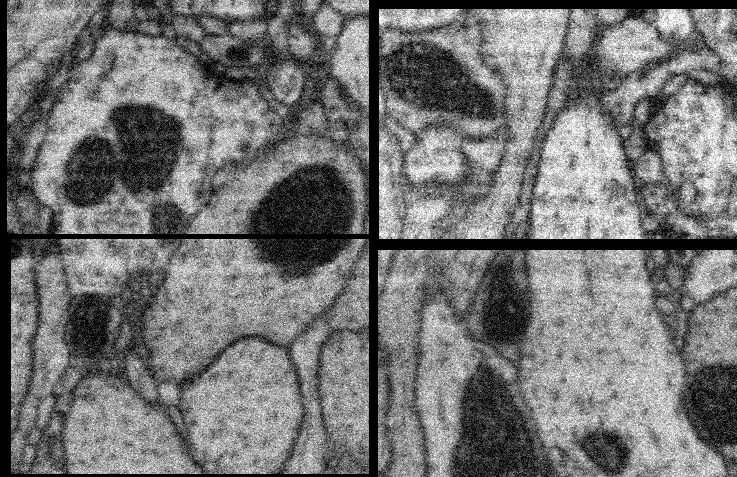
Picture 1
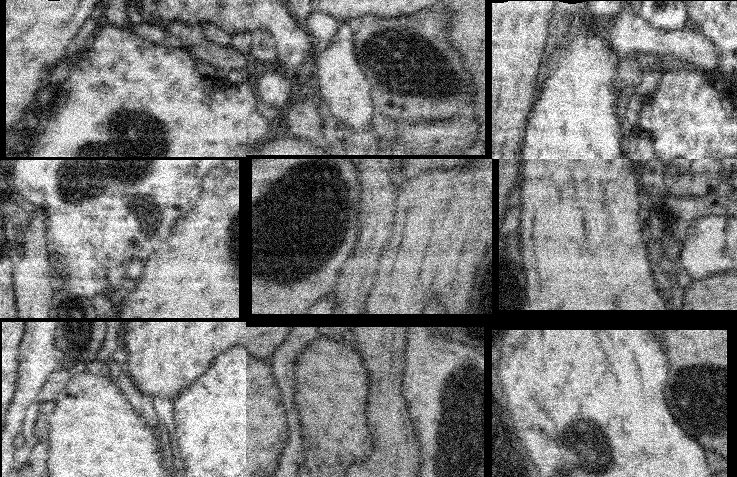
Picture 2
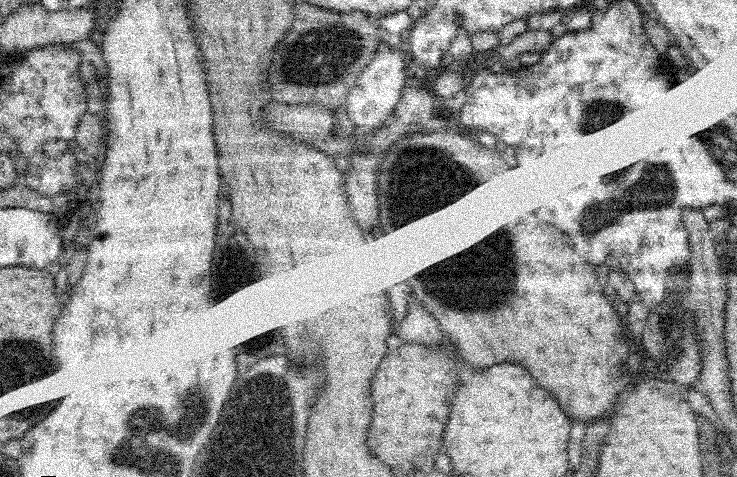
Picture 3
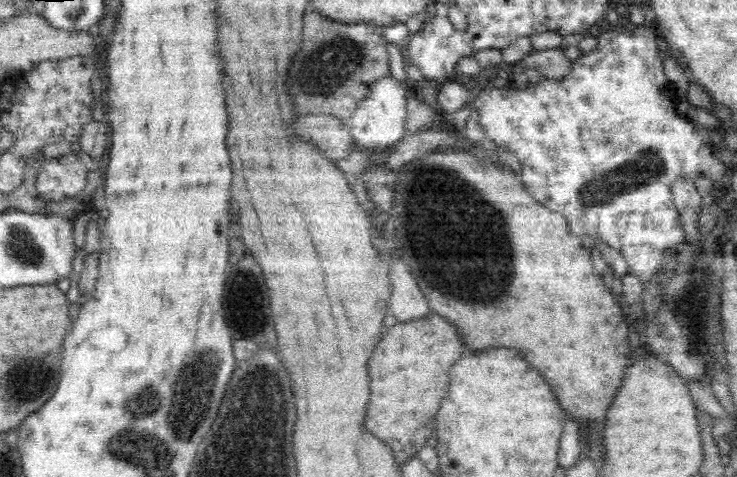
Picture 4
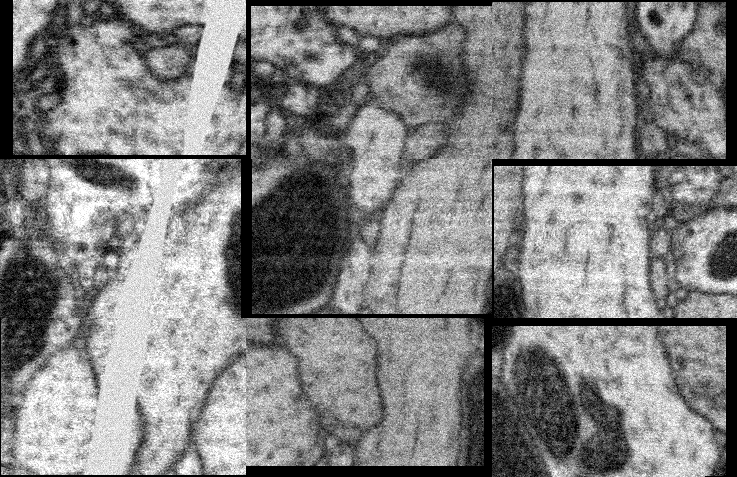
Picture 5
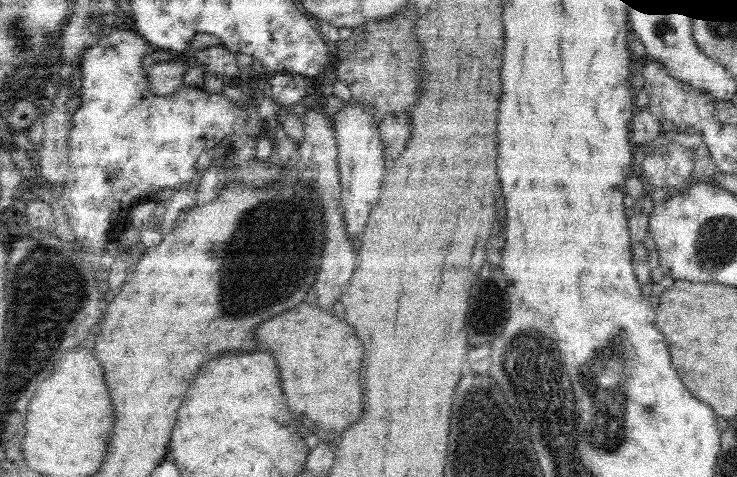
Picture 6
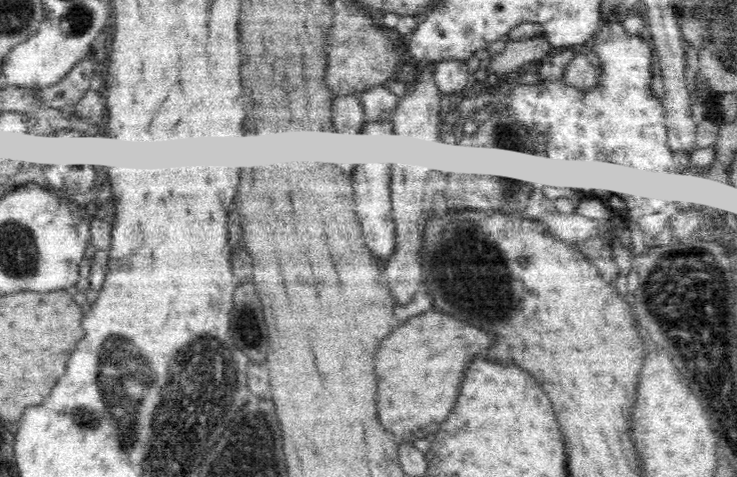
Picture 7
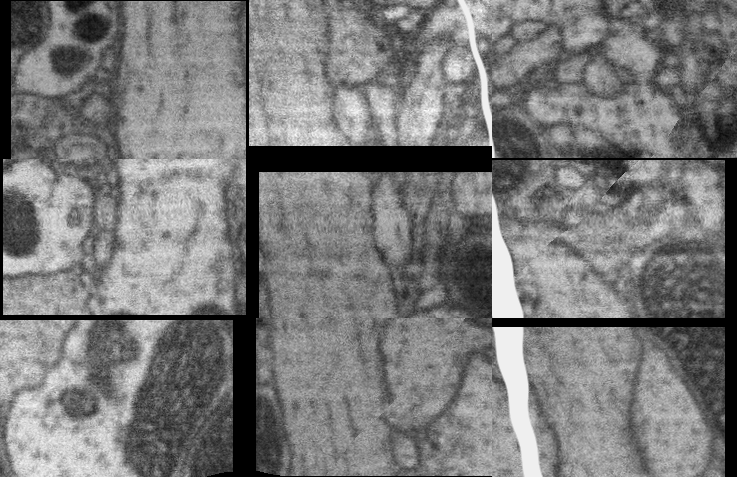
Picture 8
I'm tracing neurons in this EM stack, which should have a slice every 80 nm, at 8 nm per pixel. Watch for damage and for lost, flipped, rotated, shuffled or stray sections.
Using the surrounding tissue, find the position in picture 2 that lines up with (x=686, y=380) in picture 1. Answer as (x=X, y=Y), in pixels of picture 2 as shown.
(x=667, y=380)

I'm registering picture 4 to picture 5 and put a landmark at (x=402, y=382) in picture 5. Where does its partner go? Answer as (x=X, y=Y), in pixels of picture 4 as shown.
(x=348, y=389)

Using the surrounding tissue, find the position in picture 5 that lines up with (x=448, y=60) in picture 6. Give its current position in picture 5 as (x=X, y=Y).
(x=481, y=72)

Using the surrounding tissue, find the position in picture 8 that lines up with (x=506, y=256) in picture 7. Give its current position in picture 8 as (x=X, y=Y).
(x=511, y=236)

